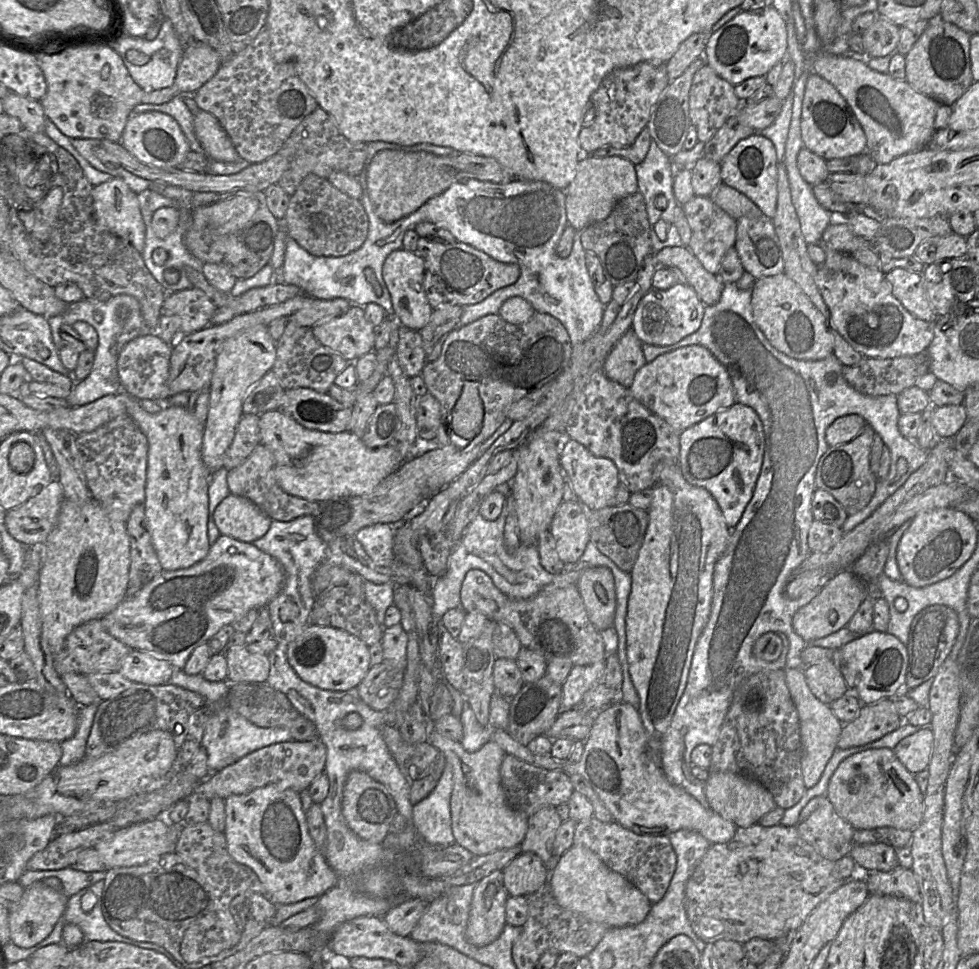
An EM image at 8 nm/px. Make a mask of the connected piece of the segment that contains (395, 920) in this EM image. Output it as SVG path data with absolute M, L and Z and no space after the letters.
M418 898L403 900L394 905L382 918L393 933L409 936L428 905L428 902Z

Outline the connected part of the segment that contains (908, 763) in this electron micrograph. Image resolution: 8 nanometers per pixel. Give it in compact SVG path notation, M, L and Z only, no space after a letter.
M929 726L902 739L893 751L898 760L911 773L927 769L932 754L933 732Z

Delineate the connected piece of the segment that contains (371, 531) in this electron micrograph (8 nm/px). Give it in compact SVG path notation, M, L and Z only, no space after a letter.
M377 523L364 527L355 534L356 539L375 565L392 570L395 558L393 545L396 526Z

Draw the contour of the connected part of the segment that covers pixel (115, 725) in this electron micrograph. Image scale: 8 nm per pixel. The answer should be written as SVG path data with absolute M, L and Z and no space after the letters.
M133 682L115 698L99 702L87 739L85 756L100 757L115 750L129 738L156 729L172 733L179 751L188 733L189 717L205 704L206 699L199 693L176 685L146 685Z

